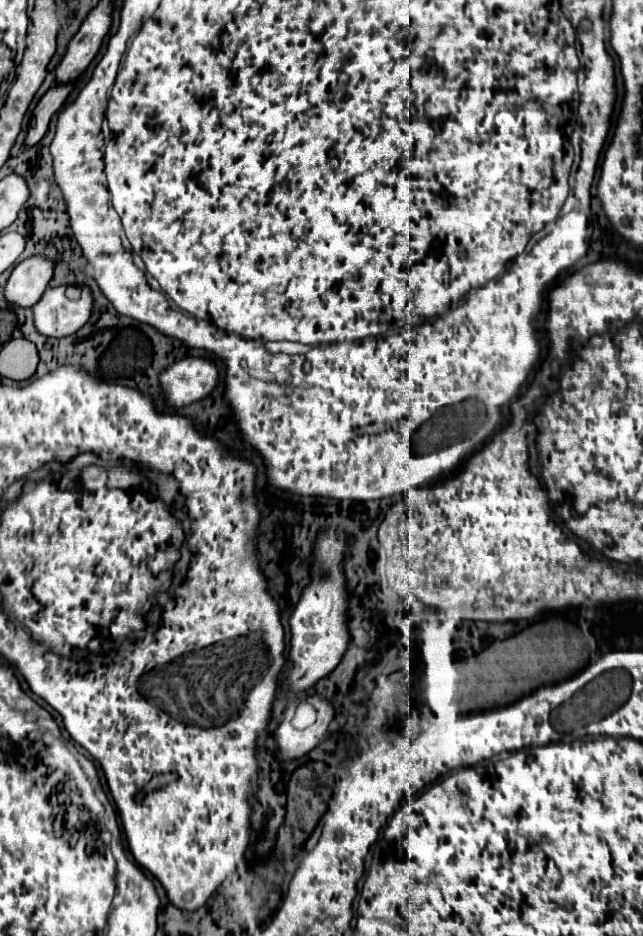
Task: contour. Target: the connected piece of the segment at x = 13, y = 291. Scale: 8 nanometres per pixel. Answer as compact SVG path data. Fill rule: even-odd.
M33 255L25 261L21 261L5 287L5 297L11 305L31 307L35 305L41 295L45 293L51 277L55 271L55 261L51 261L45 255Z

